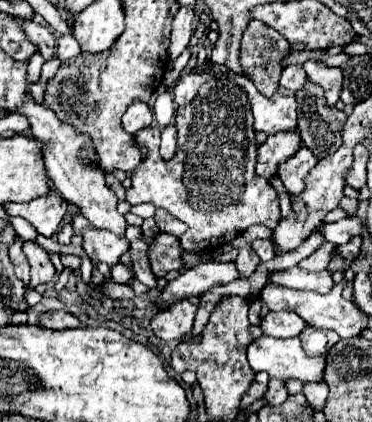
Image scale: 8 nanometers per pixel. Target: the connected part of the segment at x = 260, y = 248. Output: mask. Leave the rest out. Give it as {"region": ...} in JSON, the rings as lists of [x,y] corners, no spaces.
{"region":[[[256,239],[254,243],[252,243],[252,247],[254,247],[254,251],[258,253],[258,257],[262,259],[262,261],[268,261],[268,259],[272,259],[276,253],[274,253],[274,243],[272,243],[272,239]]]}

